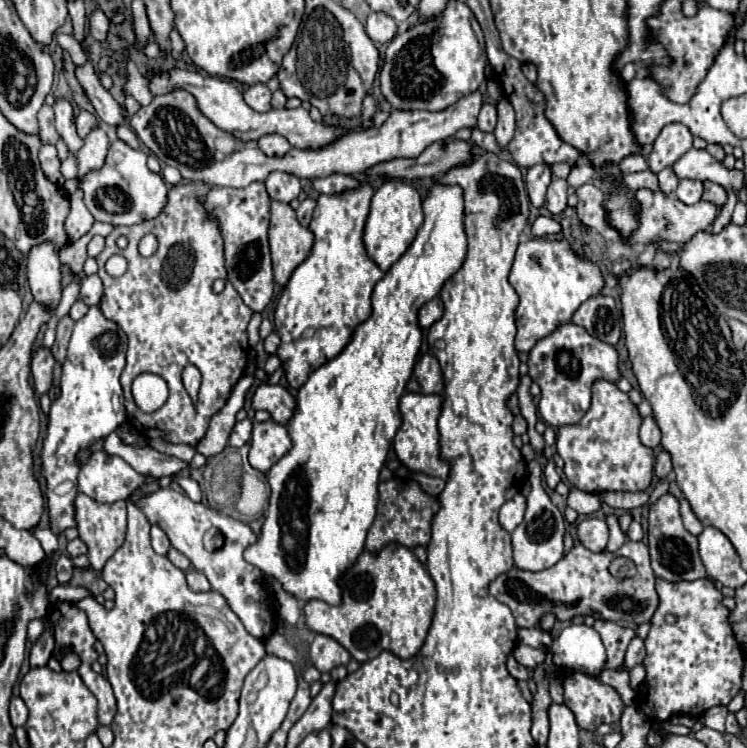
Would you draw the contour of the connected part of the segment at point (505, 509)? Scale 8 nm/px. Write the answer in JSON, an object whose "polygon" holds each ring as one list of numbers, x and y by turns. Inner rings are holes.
{"polygon":[[521,494,513,496,513,500,505,502,499,510,499,524,503,530,513,532,517,528,517,524,521,524,525,514,525,498]]}

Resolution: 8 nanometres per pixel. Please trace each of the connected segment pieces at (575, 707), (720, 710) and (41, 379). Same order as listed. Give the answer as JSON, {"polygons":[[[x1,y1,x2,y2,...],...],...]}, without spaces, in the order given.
{"polygons":[[[571,672,563,676,565,706,575,714,577,726,595,732,599,724,615,724,623,714,623,700,619,694,601,684,597,678,583,672]],[[715,706,715,708,709,708,701,718,699,722,707,728,713,728,717,732,723,732,725,730,725,716,727,716,727,708,725,706]],[[39,348,31,360,31,376,33,388,37,394,47,394,53,384,53,366,55,360,47,348]]]}

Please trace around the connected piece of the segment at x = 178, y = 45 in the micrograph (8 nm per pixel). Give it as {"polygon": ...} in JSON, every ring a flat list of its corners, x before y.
{"polygon":[[175,28,171,30,169,40,171,40,171,56,173,56,175,60,179,60,179,58,181,58,181,52,183,52,183,48,185,48,185,44,183,44,183,40,181,40,181,36,179,36,179,32,177,32]]}

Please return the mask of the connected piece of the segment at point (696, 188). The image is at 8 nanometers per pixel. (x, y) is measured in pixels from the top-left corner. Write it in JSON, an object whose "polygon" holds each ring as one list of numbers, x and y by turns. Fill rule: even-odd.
{"polygon":[[681,180,677,188,677,198,685,204,695,204,703,196,703,182,699,180]]}

